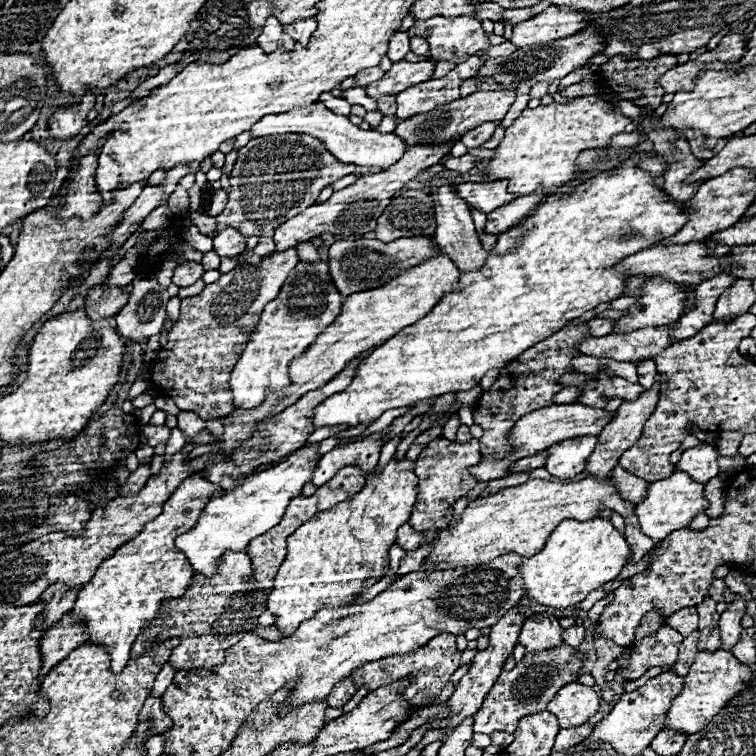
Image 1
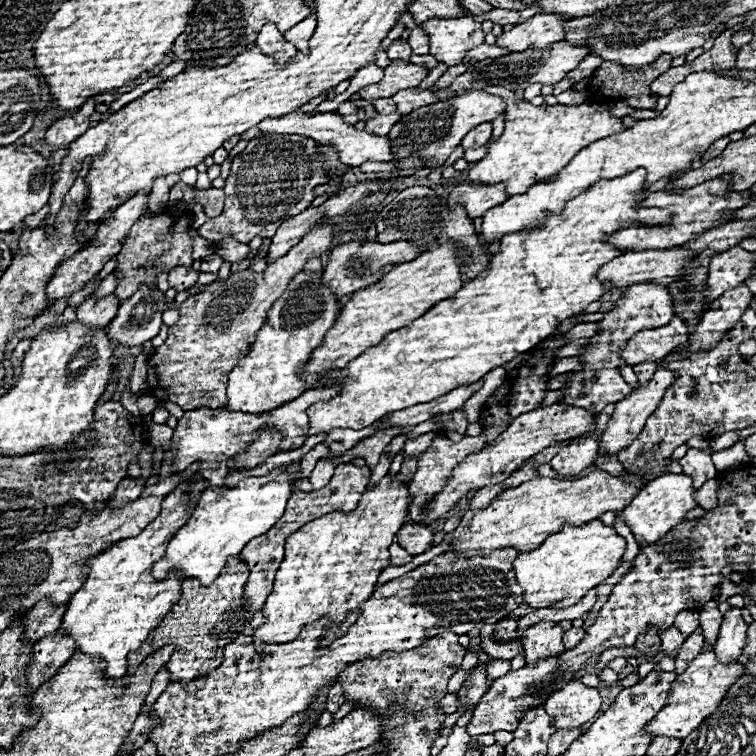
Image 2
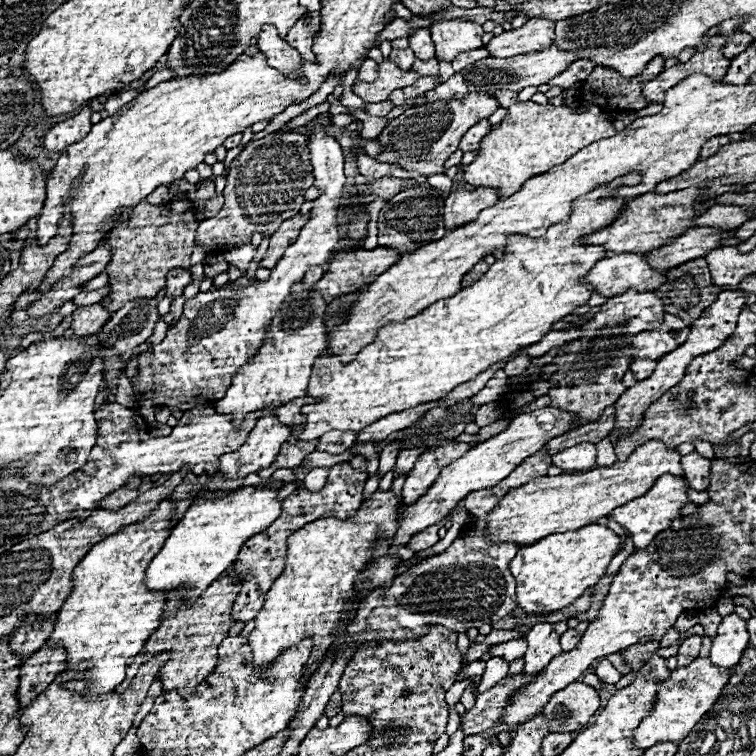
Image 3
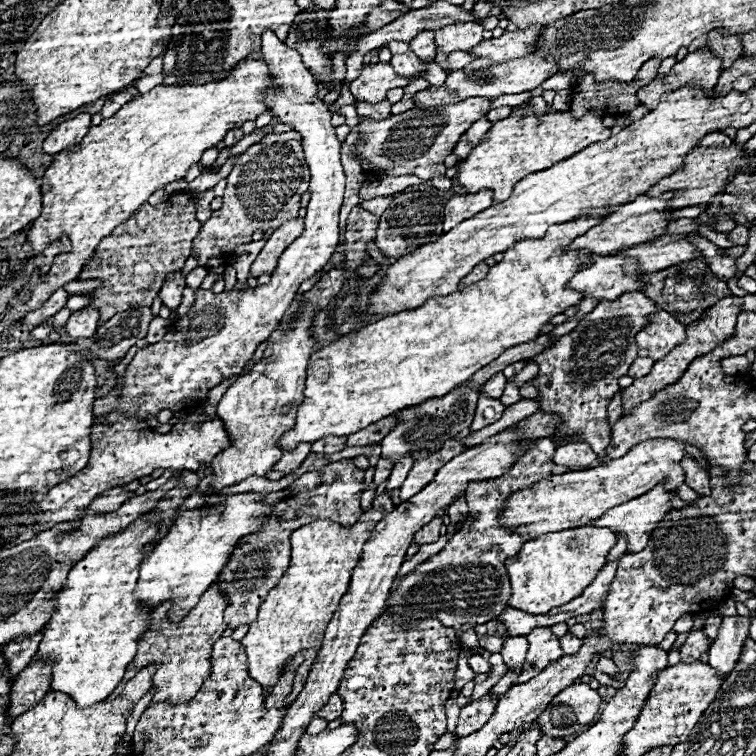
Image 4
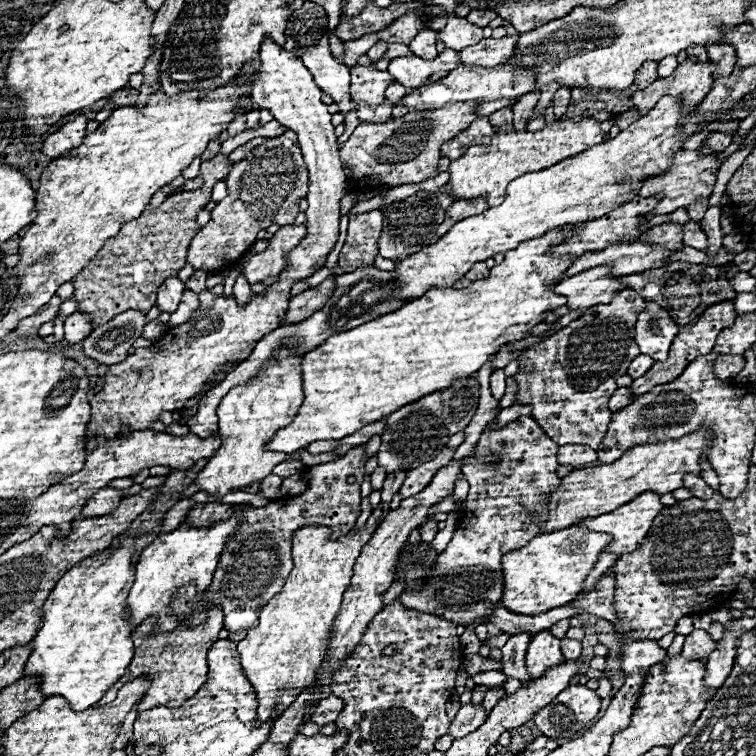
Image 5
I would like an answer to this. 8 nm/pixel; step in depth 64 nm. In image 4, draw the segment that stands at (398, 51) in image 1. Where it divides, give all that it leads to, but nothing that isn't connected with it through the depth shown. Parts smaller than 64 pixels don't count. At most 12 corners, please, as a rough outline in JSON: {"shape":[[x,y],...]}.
{"shape":[[414,52],[394,54],[390,64],[404,78],[420,76],[422,60]]}

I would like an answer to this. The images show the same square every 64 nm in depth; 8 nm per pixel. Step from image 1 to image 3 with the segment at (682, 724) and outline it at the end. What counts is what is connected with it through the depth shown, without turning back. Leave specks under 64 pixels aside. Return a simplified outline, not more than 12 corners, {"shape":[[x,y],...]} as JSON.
{"shape":[[734,668],[672,670],[634,732],[638,748],[682,742]]}

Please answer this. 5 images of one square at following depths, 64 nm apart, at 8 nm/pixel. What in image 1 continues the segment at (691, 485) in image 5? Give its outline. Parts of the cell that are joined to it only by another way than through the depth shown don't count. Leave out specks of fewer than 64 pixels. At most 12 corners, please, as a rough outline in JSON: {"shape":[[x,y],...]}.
{"shape":[[712,444],[682,452],[676,470],[706,484],[718,474],[718,452]]}

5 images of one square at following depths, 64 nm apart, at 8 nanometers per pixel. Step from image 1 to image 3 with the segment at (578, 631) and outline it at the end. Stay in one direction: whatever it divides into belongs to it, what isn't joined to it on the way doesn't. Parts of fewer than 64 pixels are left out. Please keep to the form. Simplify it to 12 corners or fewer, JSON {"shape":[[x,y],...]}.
{"shape":[[568,630],[562,634],[560,644],[564,650],[572,650],[582,632]]}

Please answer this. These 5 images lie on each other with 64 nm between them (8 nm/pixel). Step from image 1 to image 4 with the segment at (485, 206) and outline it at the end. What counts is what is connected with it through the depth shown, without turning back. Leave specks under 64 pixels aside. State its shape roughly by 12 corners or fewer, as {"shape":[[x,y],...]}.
{"shape":[[492,192],[454,194],[444,208],[444,232],[494,204]]}

